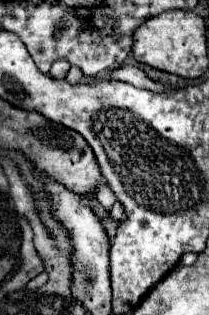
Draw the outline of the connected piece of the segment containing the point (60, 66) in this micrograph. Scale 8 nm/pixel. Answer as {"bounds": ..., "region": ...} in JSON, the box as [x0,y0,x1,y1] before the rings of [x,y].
{"bounds":[50,60,70,80],"region":[[[56,60],[52,64],[52,68],[50,68],[50,76],[56,78],[56,80],[60,80],[60,78],[66,78],[68,70],[70,70],[70,62],[68,60]]]}

